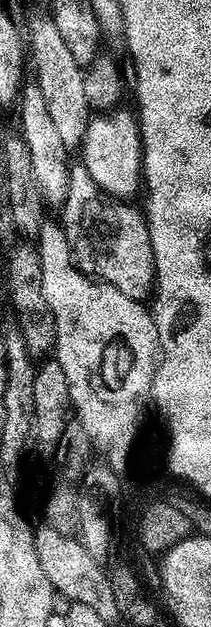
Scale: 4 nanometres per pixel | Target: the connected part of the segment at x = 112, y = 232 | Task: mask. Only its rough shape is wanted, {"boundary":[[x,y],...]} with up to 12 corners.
{"boundary":[[68,171],[72,261],[135,302],[151,299],[145,215]]}

